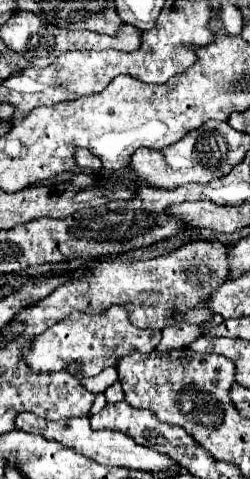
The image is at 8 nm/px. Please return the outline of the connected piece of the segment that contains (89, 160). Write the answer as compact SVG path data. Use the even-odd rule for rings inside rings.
M83 149L77 151L77 165L83 167L83 169L91 169L91 171L101 169L101 161L95 155L91 155L89 151L83 151Z

